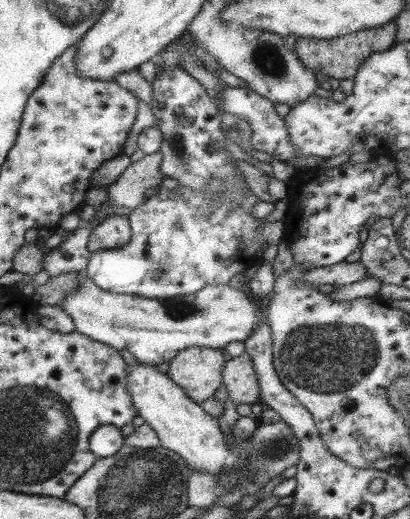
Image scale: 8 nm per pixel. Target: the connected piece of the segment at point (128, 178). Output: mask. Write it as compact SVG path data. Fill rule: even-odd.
M157 151L129 164L113 184L107 185L108 197L102 204L109 203L130 210L141 204L146 199L142 196L143 192L161 184L162 176L158 172L161 159L162 154Z

